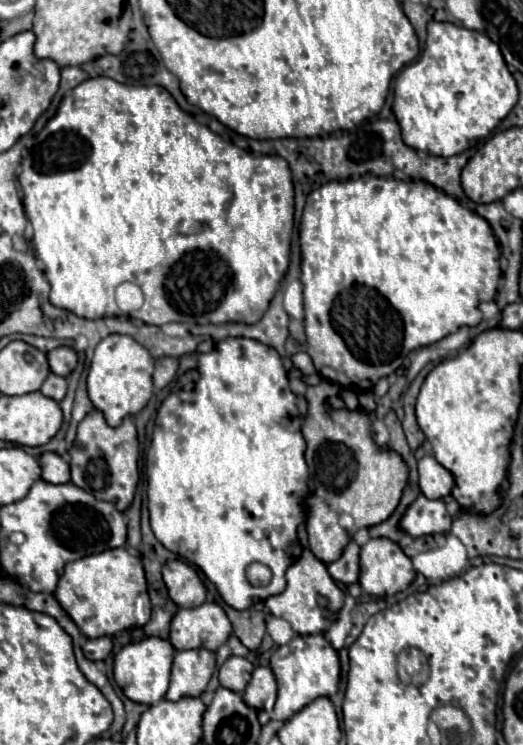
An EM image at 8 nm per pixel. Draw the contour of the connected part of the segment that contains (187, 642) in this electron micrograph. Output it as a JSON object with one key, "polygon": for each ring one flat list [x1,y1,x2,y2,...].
{"polygon":[[204,602,196,608,180,608,172,618,170,642,176,650,208,648,216,652,232,634,232,624,216,602]]}

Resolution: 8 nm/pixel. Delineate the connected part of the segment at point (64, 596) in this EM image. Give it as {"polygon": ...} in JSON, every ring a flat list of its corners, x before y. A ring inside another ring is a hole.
{"polygon":[[126,546,90,554,76,562,68,562,64,566,64,574,60,576,54,596,82,630,82,634,88,638,114,636,120,630,144,626,150,620,146,572,142,560,130,554]]}

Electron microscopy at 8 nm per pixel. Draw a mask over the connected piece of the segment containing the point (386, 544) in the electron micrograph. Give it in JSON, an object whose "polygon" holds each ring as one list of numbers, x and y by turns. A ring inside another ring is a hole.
{"polygon":[[372,538,368,544,362,546,362,552,360,552,360,586,366,594,390,596,390,594,406,590,414,578,416,578,416,572,414,572,412,560,390,538]]}

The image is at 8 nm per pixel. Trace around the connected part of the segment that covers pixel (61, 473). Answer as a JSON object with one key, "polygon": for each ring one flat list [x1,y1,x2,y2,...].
{"polygon":[[44,452,40,456,42,466,42,478,50,484,66,484,70,482,70,466,64,458,60,458,54,452]]}

